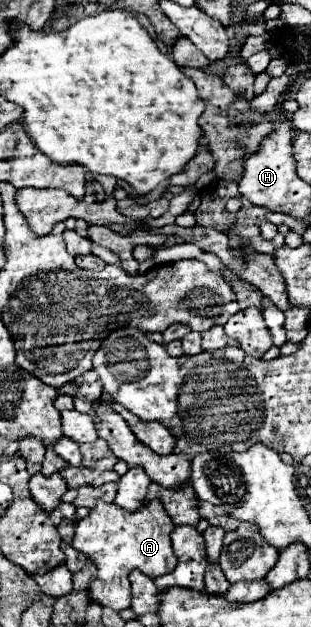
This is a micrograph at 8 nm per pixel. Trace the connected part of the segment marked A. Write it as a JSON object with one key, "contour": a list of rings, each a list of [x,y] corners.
{"contour":[[[157,499],[135,513],[127,513],[113,503],[97,501],[97,507],[89,513],[89,517],[75,525],[75,537],[71,543],[75,551],[87,555],[87,559],[97,567],[97,575],[87,589],[89,599],[103,607],[111,607],[113,611],[121,611],[131,605],[131,585],[127,577],[133,569],[139,569],[151,579],[173,571],[177,563],[171,547],[173,527],[173,521]]]}

